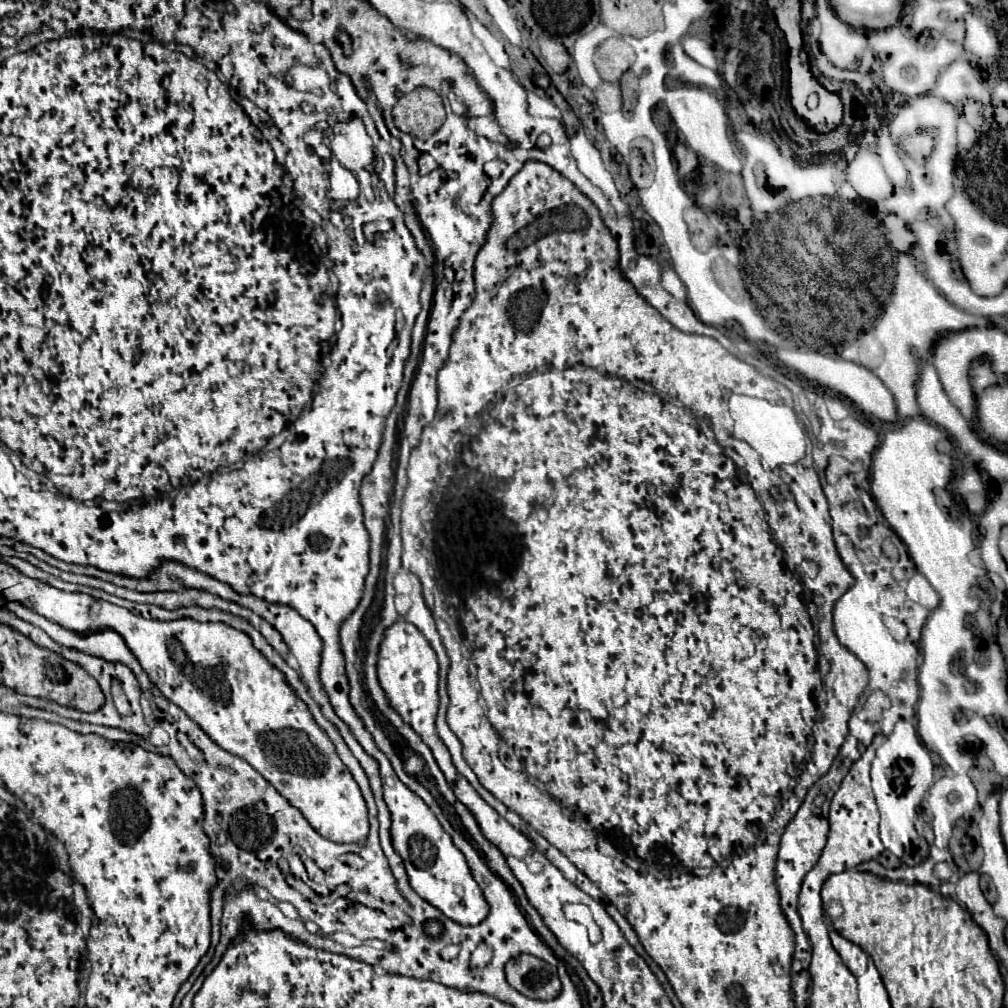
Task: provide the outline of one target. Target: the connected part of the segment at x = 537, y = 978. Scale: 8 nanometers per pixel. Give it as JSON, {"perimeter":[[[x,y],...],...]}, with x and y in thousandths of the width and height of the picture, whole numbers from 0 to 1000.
{"perimeter":[[[515,947],[501,957],[503,973],[527,991],[551,991],[557,985],[553,961],[529,947]]]}

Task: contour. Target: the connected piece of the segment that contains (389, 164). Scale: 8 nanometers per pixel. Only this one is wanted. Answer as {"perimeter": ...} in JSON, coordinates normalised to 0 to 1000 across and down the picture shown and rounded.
{"perimeter":[[[386,152],[382,153],[380,155],[380,161],[381,161],[381,166],[379,171],[377,171],[377,177],[381,181],[381,185],[386,191],[386,193],[389,195],[392,190],[392,163],[391,159],[386,154]]]}

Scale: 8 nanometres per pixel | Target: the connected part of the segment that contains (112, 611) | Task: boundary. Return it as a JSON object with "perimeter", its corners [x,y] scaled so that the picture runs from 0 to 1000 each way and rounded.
{"perimeter":[[[29,572],[24,579],[17,578],[3,586],[21,586],[20,583],[14,582],[37,585],[37,589],[31,591],[31,595],[28,594],[25,600],[47,614],[57,616],[64,624],[72,624],[76,628],[112,624],[120,628],[126,642],[138,654],[142,666],[158,682],[158,686],[170,697],[180,701],[217,741],[249,757],[291,801],[299,803],[301,811],[322,832],[328,832],[332,836],[356,836],[364,830],[366,826],[364,799],[348,765],[340,759],[340,755],[332,747],[332,739],[324,731],[324,727],[320,727],[320,723],[313,719],[313,713],[309,711],[305,699],[285,678],[283,670],[265,652],[261,652],[257,644],[253,644],[245,628],[237,624],[229,624],[229,620],[221,620],[221,618],[197,618],[189,612],[180,612],[174,616],[142,614],[112,598],[96,596],[82,588],[59,586],[51,580]]]}

